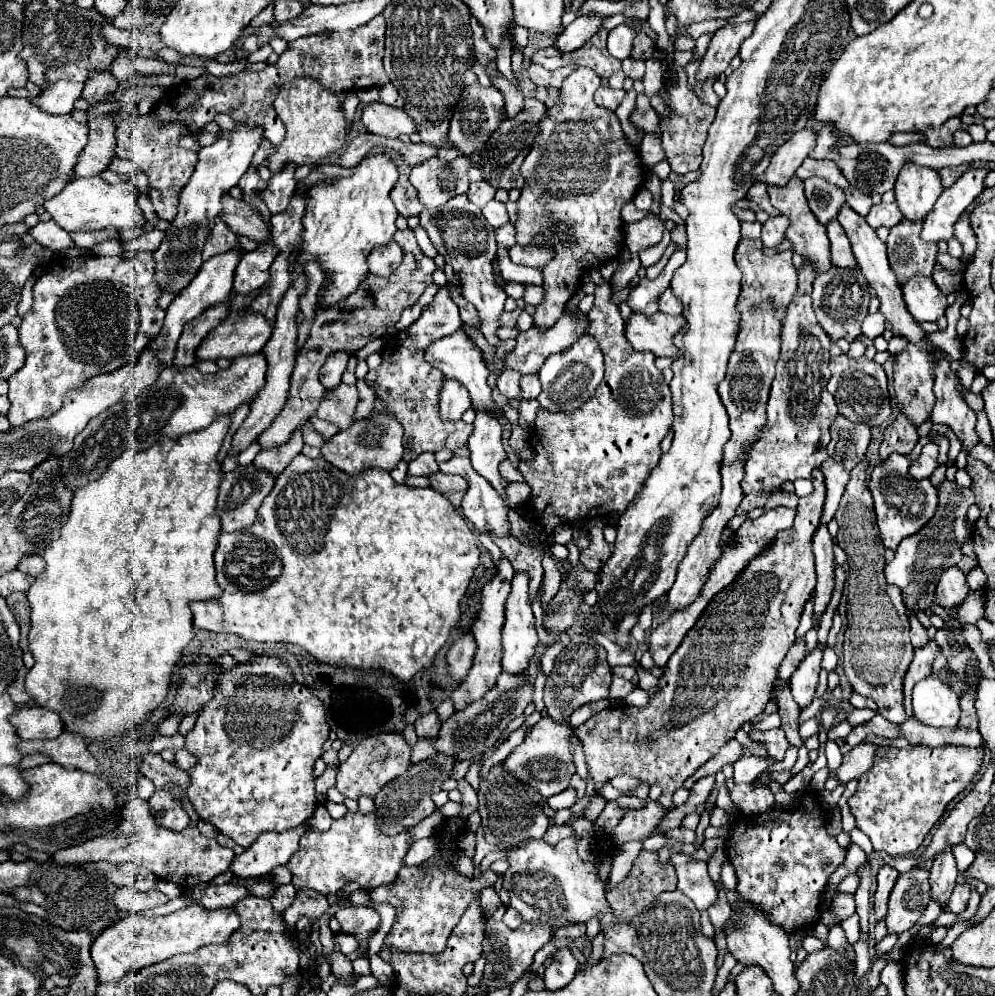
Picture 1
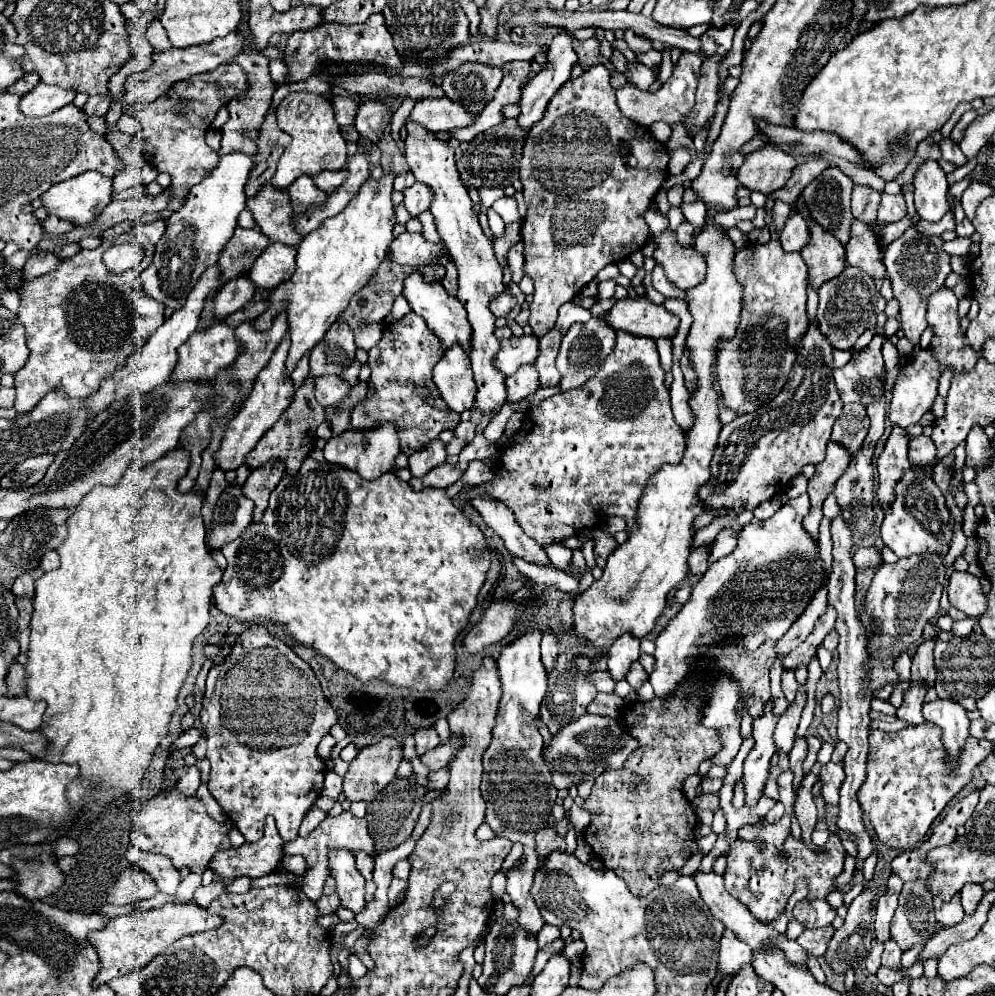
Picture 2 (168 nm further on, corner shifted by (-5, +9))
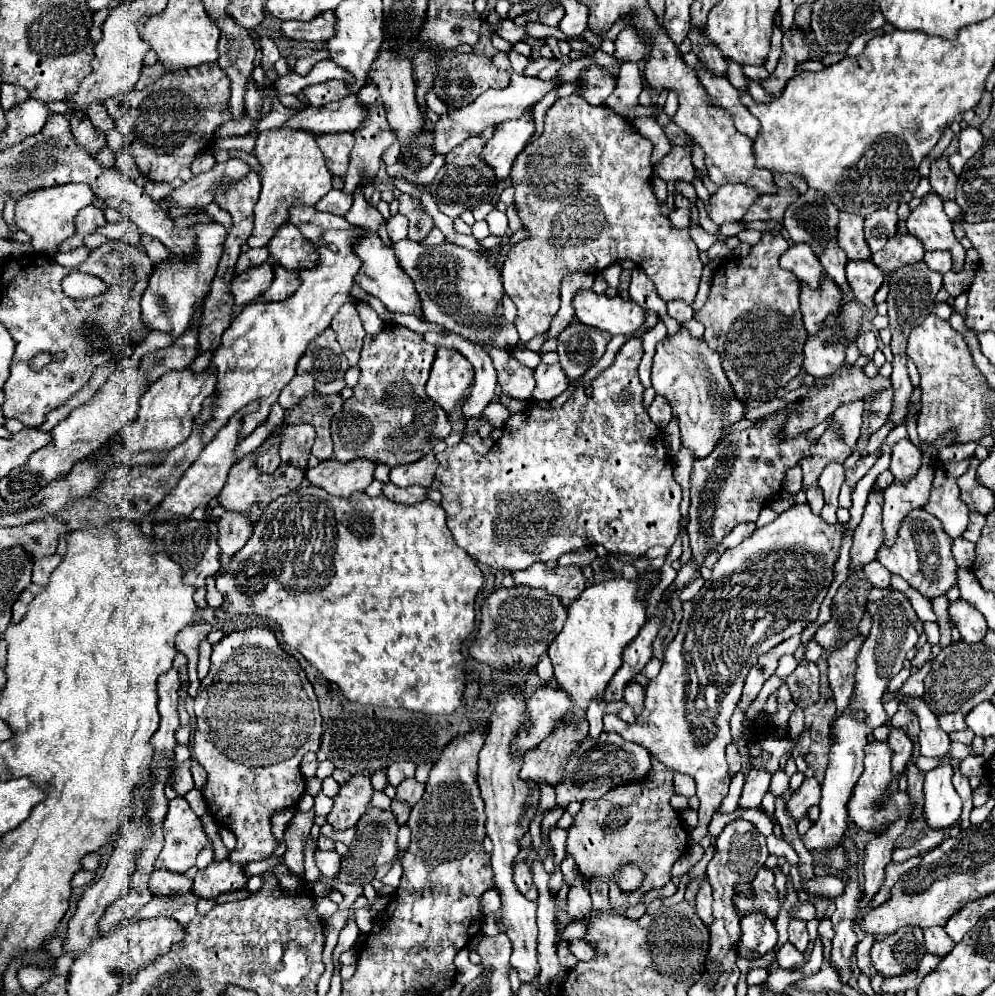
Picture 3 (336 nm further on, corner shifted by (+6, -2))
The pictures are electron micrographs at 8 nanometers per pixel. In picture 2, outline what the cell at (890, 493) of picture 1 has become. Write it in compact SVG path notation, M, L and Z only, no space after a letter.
M911 468L895 488L895 500L891 502L891 508L887 508L881 524L881 538L899 558L923 552L945 552L953 538L953 532L947 528L947 520L949 512L939 486L931 476L921 474L919 468Z

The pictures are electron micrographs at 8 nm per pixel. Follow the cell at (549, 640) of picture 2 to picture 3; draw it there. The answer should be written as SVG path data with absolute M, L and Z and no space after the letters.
M542 685L528 701L528 731L520 731L516 743L512 743L512 755L522 757L526 751L536 749L554 729L556 721L562 719L564 713L570 709L570 699L558 687Z

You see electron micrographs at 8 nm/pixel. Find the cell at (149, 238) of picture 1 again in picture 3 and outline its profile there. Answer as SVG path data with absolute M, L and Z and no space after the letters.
M148 235L142 237L142 247L144 247L146 255L148 255L154 263L160 263L160 261L168 259L168 255L170 255L170 251L168 251L164 245L160 245L158 239L152 239L152 237L148 237Z

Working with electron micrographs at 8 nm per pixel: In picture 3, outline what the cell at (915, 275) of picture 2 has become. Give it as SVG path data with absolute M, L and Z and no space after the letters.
M924 261L920 263L914 263L914 265L908 265L908 267L902 267L898 269L896 273L892 273L888 279L888 285L890 285L890 293L888 293L888 317L890 317L890 331L892 331L892 353L894 353L894 361L892 361L892 387L894 387L894 405L892 405L892 411L888 415L888 419L892 419L894 427L898 427L900 423L904 423L906 415L908 415L908 399L912 397L912 381L908 377L908 369L906 369L906 361L908 361L908 355L906 355L906 339L910 335L910 331L914 327L918 327L932 311L934 311L934 299L936 299L936 293L940 291L942 287L942 275L940 273L934 273L928 269L928 265Z

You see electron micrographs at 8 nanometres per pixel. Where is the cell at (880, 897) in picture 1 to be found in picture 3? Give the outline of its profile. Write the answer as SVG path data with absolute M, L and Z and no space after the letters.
M864 935L864 939L856 945L858 969L860 969L860 973L864 973L870 979L874 979L874 975L876 975L876 969L870 963L870 947L872 947L872 943L874 943L874 937L872 935Z

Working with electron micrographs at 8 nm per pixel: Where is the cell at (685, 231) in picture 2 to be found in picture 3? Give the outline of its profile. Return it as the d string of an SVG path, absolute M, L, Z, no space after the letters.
M674 209L670 213L670 221L676 227L688 227L690 225L690 209Z

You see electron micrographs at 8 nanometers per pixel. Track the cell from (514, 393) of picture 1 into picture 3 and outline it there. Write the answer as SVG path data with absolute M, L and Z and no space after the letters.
M486 347L494 361L496 373L498 373L498 385L502 393L508 393L516 399L530 399L534 391L534 371L516 361L508 351Z

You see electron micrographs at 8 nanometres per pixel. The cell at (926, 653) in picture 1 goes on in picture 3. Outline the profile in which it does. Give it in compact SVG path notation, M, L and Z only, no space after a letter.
M892 727L888 745L892 749L892 775L898 777L898 775L902 775L906 771L906 763L912 757L912 741L908 739L906 731Z

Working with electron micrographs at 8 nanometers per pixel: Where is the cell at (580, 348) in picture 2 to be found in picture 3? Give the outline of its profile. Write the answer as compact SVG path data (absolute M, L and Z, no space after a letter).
M584 323L568 325L558 337L558 355L564 373L570 379L584 375L594 367L606 351L612 335Z

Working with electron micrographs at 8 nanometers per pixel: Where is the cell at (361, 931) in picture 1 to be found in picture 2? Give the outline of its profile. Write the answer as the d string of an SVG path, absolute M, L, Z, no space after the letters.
M333 850L329 858L331 876L337 880L337 894L343 908L349 908L353 914L359 914L365 902L365 878L355 866L355 856L347 850Z

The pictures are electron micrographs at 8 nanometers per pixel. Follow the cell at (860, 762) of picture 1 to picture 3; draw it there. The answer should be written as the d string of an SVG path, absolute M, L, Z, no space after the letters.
M812 777L804 779L800 789L792 793L792 797L786 801L786 811L794 821L800 821L802 817L806 817L808 809L818 803L820 803L820 783Z

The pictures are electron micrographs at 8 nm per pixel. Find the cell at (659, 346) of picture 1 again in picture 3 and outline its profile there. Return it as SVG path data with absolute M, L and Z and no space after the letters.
M592 289L576 291L572 307L580 323L612 335L632 335L644 321L644 309L634 301L624 301L620 295L598 295Z

